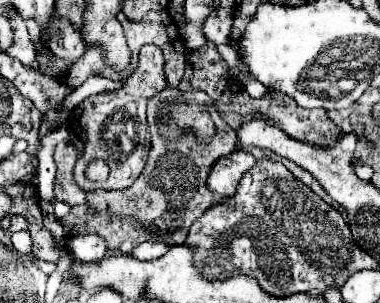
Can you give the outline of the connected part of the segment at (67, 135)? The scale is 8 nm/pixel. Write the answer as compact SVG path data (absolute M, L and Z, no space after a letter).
M62 125L60 129L56 129L54 133L46 135L42 139L42 151L38 153L38 195L46 201L46 203L54 203L54 173L56 173L56 163L52 159L52 147L60 141L72 141L72 131Z

